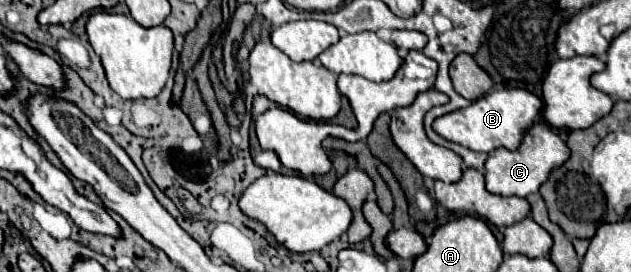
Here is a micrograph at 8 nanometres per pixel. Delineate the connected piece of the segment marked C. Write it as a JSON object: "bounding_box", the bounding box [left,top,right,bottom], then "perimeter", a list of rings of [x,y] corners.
{"bounding_box":[484,122,570,196],"perimeter":[[[534,122],[526,132],[524,138],[520,142],[520,146],[510,152],[504,148],[496,148],[494,152],[488,154],[488,160],[484,164],[484,178],[486,178],[486,190],[498,196],[530,196],[534,192],[538,192],[540,184],[548,178],[550,170],[554,166],[560,166],[562,162],[566,162],[570,156],[568,146],[560,140],[560,136],[548,128],[546,124]]]}

